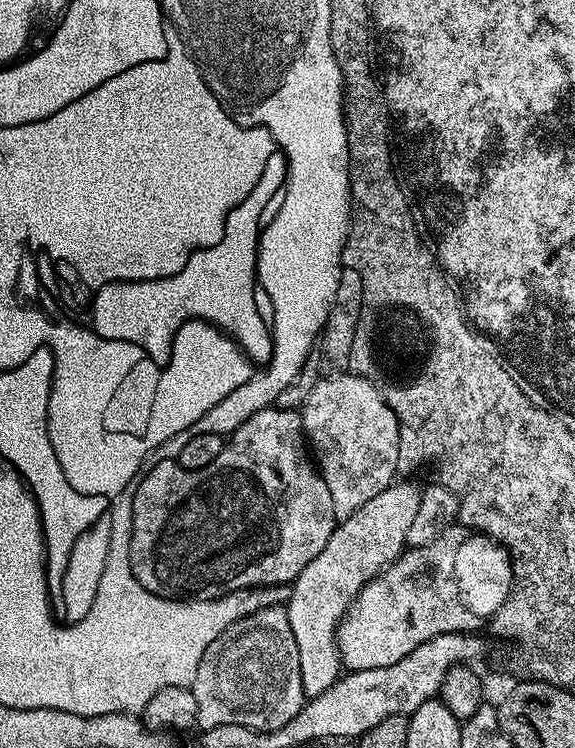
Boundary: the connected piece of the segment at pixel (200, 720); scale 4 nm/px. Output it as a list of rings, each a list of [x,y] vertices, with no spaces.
[[[287,607],[260,608],[218,634],[206,646],[190,687],[198,702],[196,723],[201,729],[237,724],[269,732],[286,726],[306,703],[298,642],[290,630]]]

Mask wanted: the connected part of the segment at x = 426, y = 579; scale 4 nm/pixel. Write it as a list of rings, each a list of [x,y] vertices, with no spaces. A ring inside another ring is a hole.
[[[449,526],[437,532],[427,542],[412,547],[405,550],[393,564],[389,564],[383,572],[375,576],[353,598],[352,604],[348,608],[348,613],[345,614],[342,622],[336,627],[336,645],[340,651],[340,663],[347,671],[357,672],[358,670],[374,670],[378,666],[394,666],[394,662],[402,662],[402,658],[406,658],[406,654],[410,654],[410,650],[422,646],[422,642],[426,642],[430,638],[441,636],[447,632],[475,633],[477,630],[480,630],[476,628],[482,627],[483,624],[485,627],[486,622],[491,621],[492,615],[502,606],[502,602],[506,602],[506,598],[512,589],[512,560],[508,557],[507,548],[503,544],[493,540],[492,537],[463,526]]]

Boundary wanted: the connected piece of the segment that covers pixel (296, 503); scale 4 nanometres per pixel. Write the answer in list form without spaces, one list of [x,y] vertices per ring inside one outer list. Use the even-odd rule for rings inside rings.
[[[277,408],[258,410],[254,418],[246,418],[238,430],[234,430],[224,441],[222,454],[210,462],[210,466],[202,466],[202,470],[186,470],[175,459],[163,458],[158,461],[150,474],[136,484],[134,506],[132,507],[132,537],[130,538],[130,566],[134,570],[134,578],[148,592],[163,596],[165,600],[177,598],[195,598],[198,600],[214,600],[230,592],[255,590],[261,586],[291,585],[322,554],[322,546],[330,542],[330,534],[337,526],[334,514],[334,502],[330,498],[330,489],[320,476],[309,449],[306,447],[303,415],[295,408]]]

